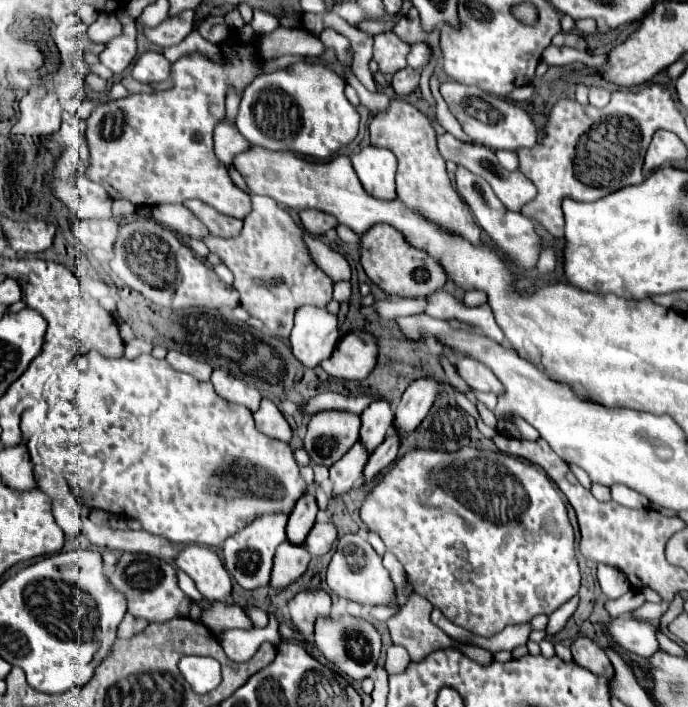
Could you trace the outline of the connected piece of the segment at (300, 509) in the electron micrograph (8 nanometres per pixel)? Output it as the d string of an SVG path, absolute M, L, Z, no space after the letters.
M307 491L301 495L301 499L295 503L293 511L289 513L289 523L287 523L287 539L291 543L303 543L311 527L315 525L315 515L319 507L315 501L313 491Z

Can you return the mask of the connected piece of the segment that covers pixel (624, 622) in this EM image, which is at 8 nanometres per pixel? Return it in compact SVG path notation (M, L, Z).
M617 617L607 625L607 633L611 635L613 643L625 653L639 657L651 657L655 651L659 651L657 631L657 625L635 617Z

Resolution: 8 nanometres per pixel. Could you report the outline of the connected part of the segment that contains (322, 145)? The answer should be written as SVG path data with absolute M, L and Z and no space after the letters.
M299 61L289 65L287 69L269 75L259 75L243 91L243 99L237 115L237 129L251 145L261 145L273 151L293 151L315 159L329 159L341 147L349 145L359 131L359 113L353 105L349 105L343 89L345 89L345 81L333 69L321 63Z

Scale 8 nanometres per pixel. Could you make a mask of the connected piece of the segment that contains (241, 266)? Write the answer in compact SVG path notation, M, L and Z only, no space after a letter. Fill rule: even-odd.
M251 195L253 211L243 219L243 229L237 237L223 239L215 235L203 237L209 251L217 253L235 275L233 287L241 295L243 307L265 323L265 327L281 339L289 339L293 329L293 313L301 305L325 307L331 301L333 281L313 263L303 243L303 229L293 217L277 207L269 197Z

